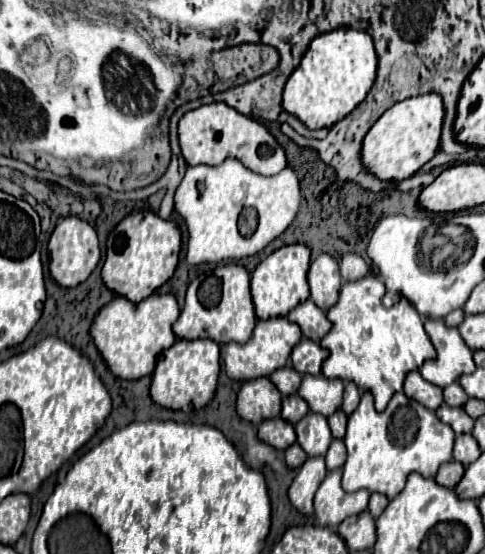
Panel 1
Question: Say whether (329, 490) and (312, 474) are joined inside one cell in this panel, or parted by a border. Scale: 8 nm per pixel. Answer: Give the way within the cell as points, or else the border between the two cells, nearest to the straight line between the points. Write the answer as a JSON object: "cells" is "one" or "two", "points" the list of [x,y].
{"cells":"two","points":[[314,516],[314,497],[317,493],[317,490],[319,489],[319,486],[321,485],[321,482],[325,480],[325,478],[327,477],[328,472]]}

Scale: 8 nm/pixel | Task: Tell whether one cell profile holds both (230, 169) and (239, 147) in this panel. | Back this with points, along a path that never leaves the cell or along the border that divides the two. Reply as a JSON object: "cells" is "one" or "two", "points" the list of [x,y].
{"cells":"two","points":[[191,166],[196,166],[197,164],[216,166],[222,164],[227,158],[236,158],[249,170],[263,176],[271,176]]}

